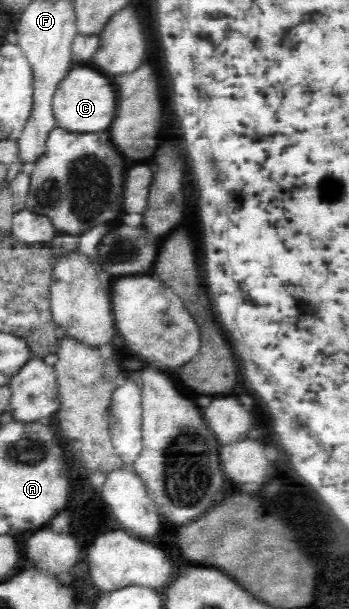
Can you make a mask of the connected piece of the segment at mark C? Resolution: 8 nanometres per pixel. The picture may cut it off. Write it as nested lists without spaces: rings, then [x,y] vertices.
[[[71,67],[67,75],[58,83],[52,97],[52,108],[56,126],[75,133],[97,133],[108,129],[116,109],[115,87],[97,71],[89,67]]]

